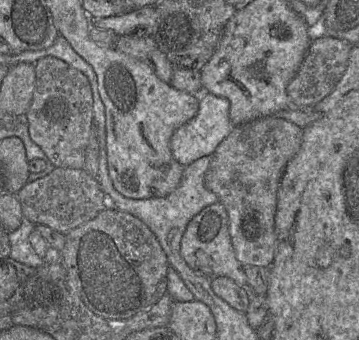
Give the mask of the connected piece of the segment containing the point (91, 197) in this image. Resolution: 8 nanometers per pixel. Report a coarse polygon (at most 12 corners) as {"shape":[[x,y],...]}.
{"shape":[[56,167],[17,193],[35,225],[67,234],[107,208],[98,181]]}

